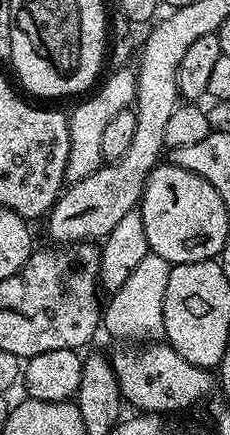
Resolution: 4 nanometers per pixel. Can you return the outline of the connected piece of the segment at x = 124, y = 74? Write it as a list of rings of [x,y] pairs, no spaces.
[[[124,68],[114,69],[110,74],[110,78],[105,83],[102,81],[88,97],[81,100],[86,100],[86,102],[79,103],[74,108],[73,114],[70,113],[68,115],[69,155],[67,156],[65,176],[70,183],[80,182],[81,179],[89,175],[95,164],[102,161],[102,156],[99,152],[99,139],[103,137],[103,128],[107,128],[107,124],[111,124],[111,119],[118,112],[130,109],[137,101],[136,73],[132,69]]]

